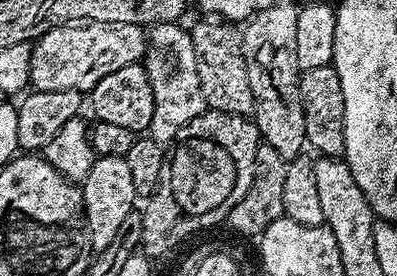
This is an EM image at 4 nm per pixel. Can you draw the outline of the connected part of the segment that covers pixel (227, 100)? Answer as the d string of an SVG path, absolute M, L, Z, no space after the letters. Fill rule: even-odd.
M207 16L189 33L193 40L193 52L197 56L197 76L201 80L204 103L210 109L223 114L251 116L255 113L253 88L249 88L249 72L243 55L243 35L234 22Z

